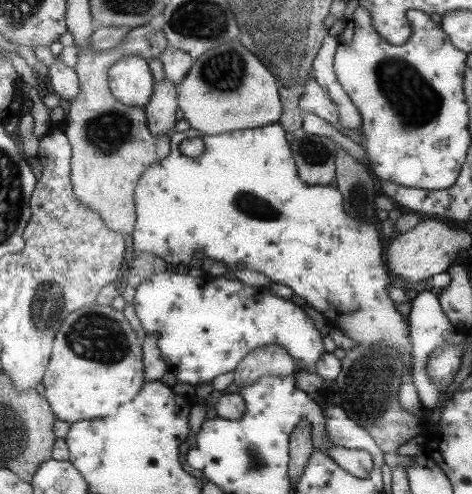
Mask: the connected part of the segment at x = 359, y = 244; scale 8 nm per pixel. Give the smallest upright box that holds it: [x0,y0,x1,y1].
[132,123,428,424]

